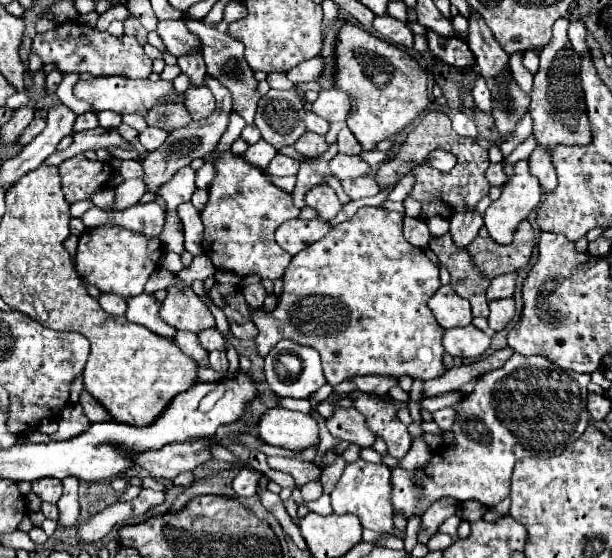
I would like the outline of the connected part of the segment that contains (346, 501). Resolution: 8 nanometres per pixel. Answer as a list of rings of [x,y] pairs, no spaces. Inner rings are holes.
[[[357,459],[355,463],[349,463],[337,481],[335,489],[331,491],[331,503],[333,503],[333,513],[337,515],[357,515],[361,525],[365,529],[373,529],[377,533],[387,533],[393,529],[393,503],[391,503],[391,469],[385,465],[375,465]]]

